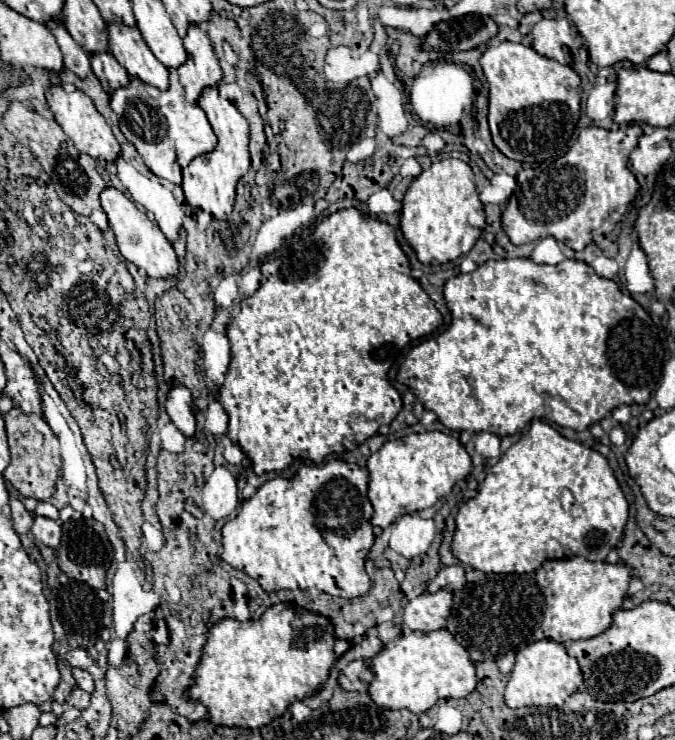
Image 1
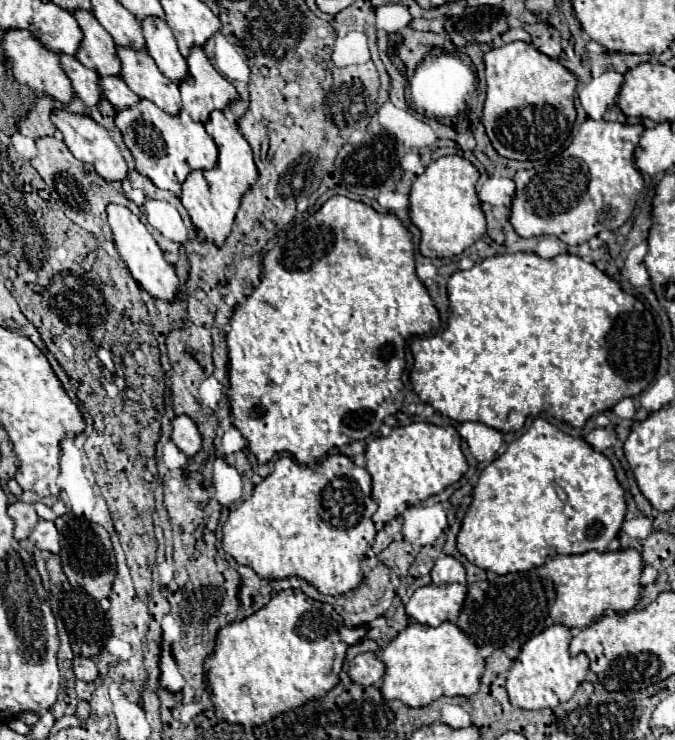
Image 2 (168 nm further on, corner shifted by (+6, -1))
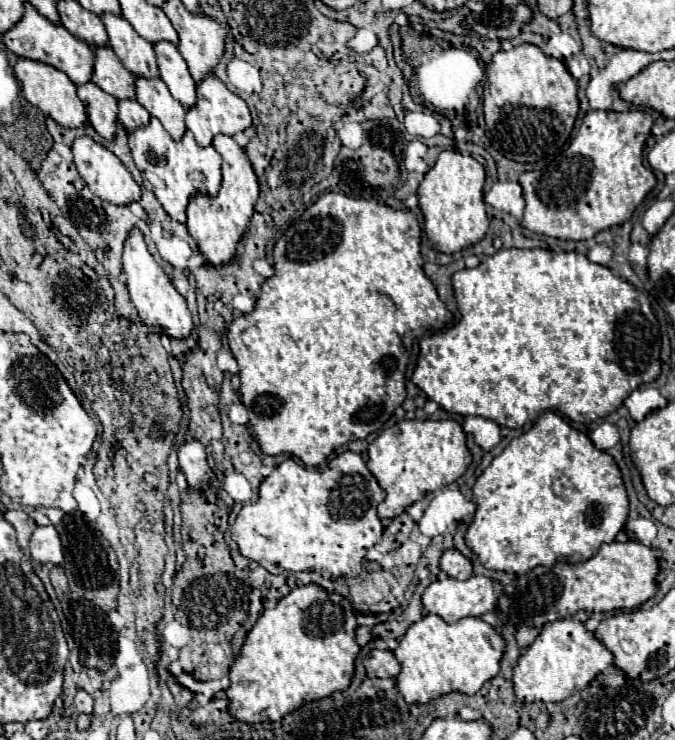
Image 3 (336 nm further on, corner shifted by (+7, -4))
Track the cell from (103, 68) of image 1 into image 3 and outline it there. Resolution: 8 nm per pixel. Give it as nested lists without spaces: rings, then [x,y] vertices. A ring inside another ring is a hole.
[[[120,100],[118,102],[118,122],[126,130],[138,130],[150,122],[150,114],[136,100]]]

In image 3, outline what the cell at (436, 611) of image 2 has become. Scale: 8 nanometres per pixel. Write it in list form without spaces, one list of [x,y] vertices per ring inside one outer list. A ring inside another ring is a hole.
[[[470,576],[468,580],[446,578],[446,580],[432,582],[426,588],[422,602],[424,602],[424,608],[428,614],[438,614],[446,622],[456,622],[456,620],[466,618],[466,616],[482,616],[482,614],[492,612],[498,604],[500,596],[502,596],[502,584],[500,582],[486,578],[486,576]]]

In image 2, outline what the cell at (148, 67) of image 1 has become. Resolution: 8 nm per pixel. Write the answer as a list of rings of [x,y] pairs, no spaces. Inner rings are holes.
[[[117,45],[117,55],[121,59],[121,77],[133,93],[153,101],[167,113],[177,113],[181,109],[179,87],[159,73],[147,51]]]

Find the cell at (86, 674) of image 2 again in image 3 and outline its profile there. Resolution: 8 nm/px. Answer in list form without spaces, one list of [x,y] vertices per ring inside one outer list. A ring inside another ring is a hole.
[[[84,668],[80,672],[80,678],[78,678],[78,688],[86,690],[88,694],[94,694],[96,690],[102,688],[102,674],[98,670],[90,670],[90,668]]]

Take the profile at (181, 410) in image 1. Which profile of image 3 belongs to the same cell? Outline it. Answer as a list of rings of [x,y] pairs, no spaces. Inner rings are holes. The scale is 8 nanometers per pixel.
[[[188,440],[180,446],[178,450],[178,460],[180,460],[180,470],[186,476],[186,482],[192,490],[202,492],[208,488],[212,470],[206,462],[206,452],[198,440]]]

